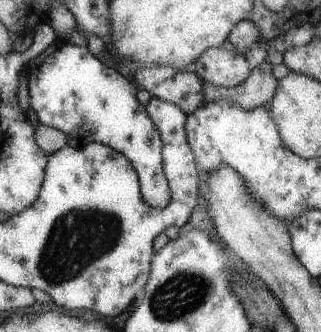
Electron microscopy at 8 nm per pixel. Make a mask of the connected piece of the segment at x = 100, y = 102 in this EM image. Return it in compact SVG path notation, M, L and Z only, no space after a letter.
M57 38L41 54L33 56L26 63L24 71L28 77L30 108L36 112L37 120L41 124L61 129L68 138L69 146L82 147L95 141L121 151L121 154L132 162L140 177L144 201L158 209L165 208L169 204L172 193L164 170L163 140L160 130L150 117L147 106L141 106L139 114L137 88L131 80L127 80L126 73L119 74L113 68L109 68L109 62L96 58L87 46L73 46L61 38Z

